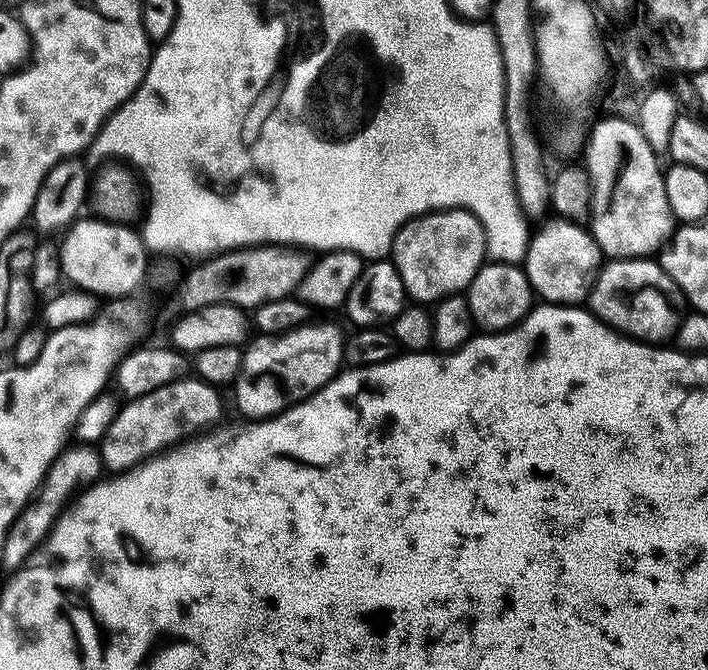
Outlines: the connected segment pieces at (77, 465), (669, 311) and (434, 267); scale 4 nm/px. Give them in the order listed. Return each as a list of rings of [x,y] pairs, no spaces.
[[[92,446],[72,447],[65,447],[58,459],[48,467],[48,472],[44,475],[44,483],[40,485],[34,499],[20,511],[20,515],[8,527],[8,533],[2,542],[4,564],[8,570],[19,568],[44,543],[44,537],[56,523],[56,517],[64,511],[73,493],[101,479],[102,461],[99,451]]]
[[[609,259],[596,275],[596,284],[592,287],[590,297],[590,311],[603,324],[631,339],[668,342],[675,337],[685,318],[686,301],[680,287],[655,259]]]
[[[445,208],[438,212],[428,212],[425,216],[416,216],[413,220],[401,226],[398,234],[392,240],[390,259],[402,278],[402,286],[413,301],[439,302],[447,296],[463,293],[470,286],[474,274],[486,263],[488,243],[484,237],[484,227],[478,222],[478,218],[472,212],[463,208]]]

